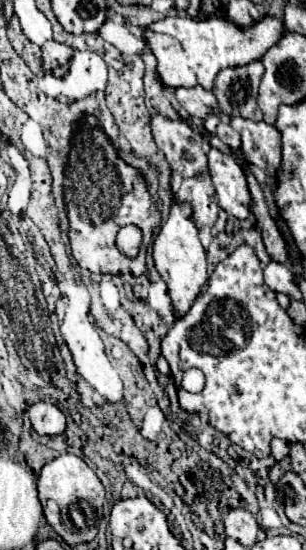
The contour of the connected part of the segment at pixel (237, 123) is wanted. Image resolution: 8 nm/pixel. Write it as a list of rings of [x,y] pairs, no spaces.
[[[229,117],[229,123],[233,129],[239,131],[243,139],[241,149],[247,153],[249,161],[273,177],[281,163],[279,131],[273,125],[267,125],[265,121],[255,123],[241,117]]]

